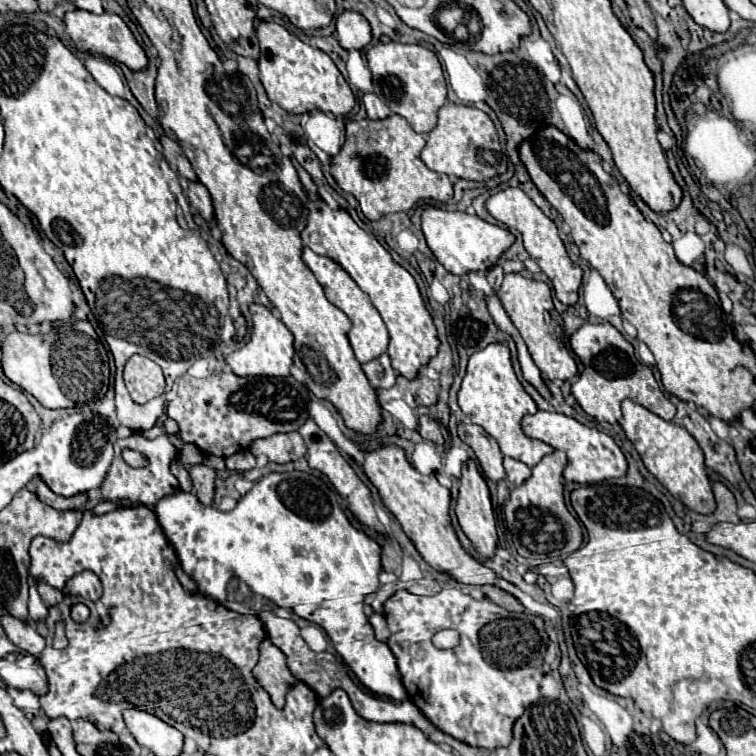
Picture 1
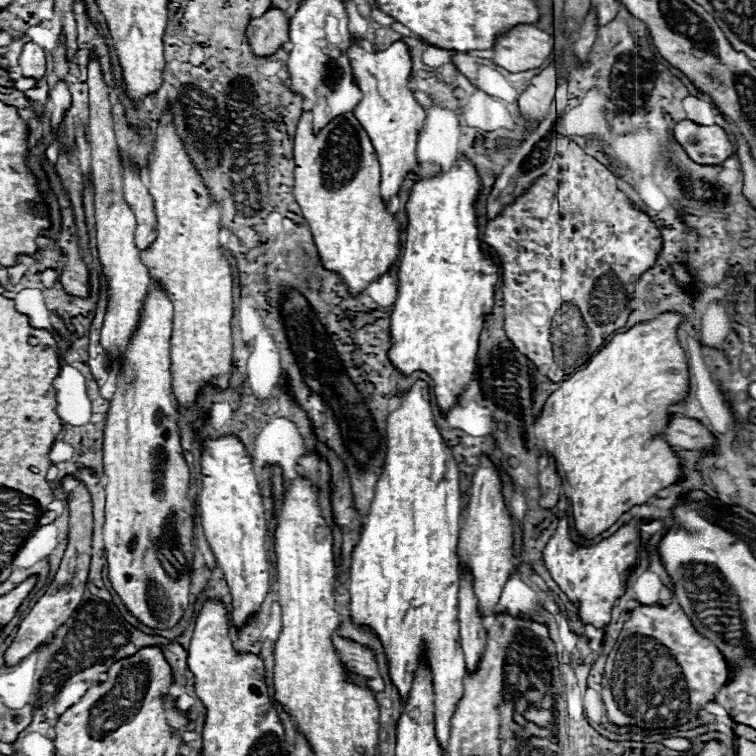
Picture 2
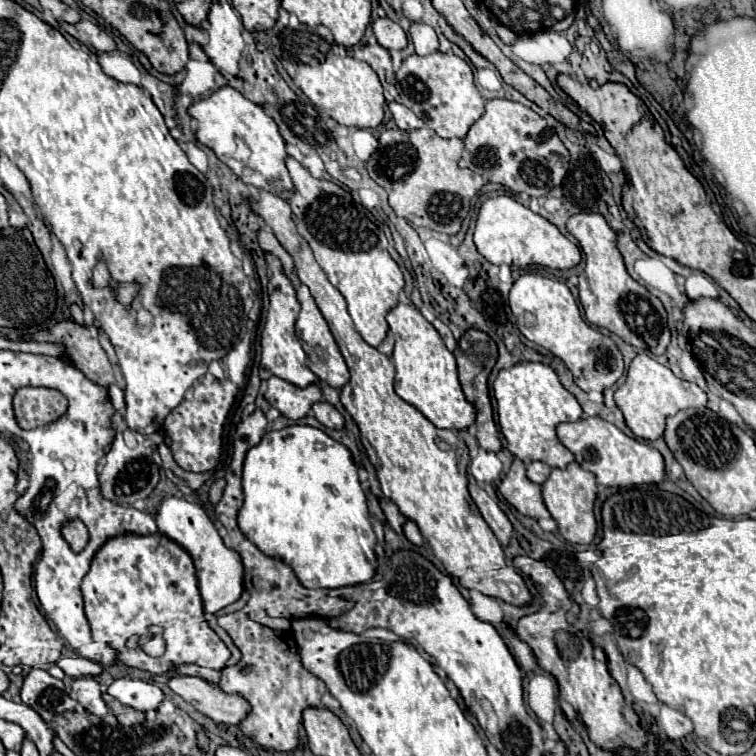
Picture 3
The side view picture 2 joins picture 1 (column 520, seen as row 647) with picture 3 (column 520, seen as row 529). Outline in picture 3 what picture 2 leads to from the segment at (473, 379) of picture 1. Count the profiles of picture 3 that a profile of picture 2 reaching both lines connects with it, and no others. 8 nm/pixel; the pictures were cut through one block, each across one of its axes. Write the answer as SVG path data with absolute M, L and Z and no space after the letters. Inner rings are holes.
M520 362L508 370L500 370L492 388L498 404L500 430L508 442L508 450L524 464L540 460L552 468L564 470L574 460L574 454L558 440L556 426L562 422L580 420L582 408L578 400L562 386L558 374L540 362Z

